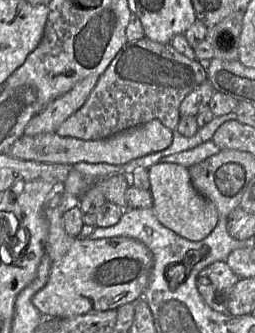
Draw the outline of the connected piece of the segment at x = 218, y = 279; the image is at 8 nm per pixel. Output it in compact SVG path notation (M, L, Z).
M216 261L199 272L197 289L210 308L228 313L232 289L239 279L226 262Z

